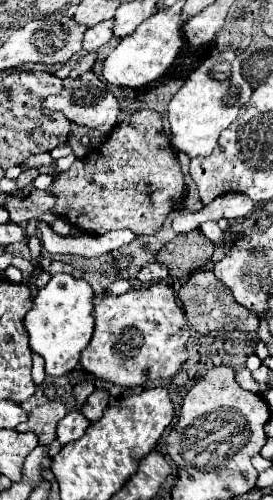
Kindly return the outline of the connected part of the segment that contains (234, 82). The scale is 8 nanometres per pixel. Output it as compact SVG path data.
M233 51L207 57L201 67L187 77L185 85L169 103L169 125L173 133L171 145L185 151L189 157L211 155L217 147L221 131L233 123L239 109L249 101L251 93L253 87L243 77L243 61Z

